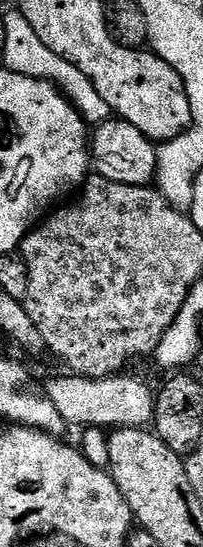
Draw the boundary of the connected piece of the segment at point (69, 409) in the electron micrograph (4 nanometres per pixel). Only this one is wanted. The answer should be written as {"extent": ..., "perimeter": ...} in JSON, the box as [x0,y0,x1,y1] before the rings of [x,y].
{"extent":[44,373,155,429],"perimeter":[[[118,373],[110,375],[108,379],[83,379],[80,375],[66,374],[66,379],[53,379],[46,387],[44,394],[59,409],[59,413],[65,419],[66,424],[73,423],[80,429],[100,427],[102,429],[116,429],[118,427],[144,427],[148,428],[153,422],[155,391],[149,388],[141,379],[136,379],[130,373]]]}

